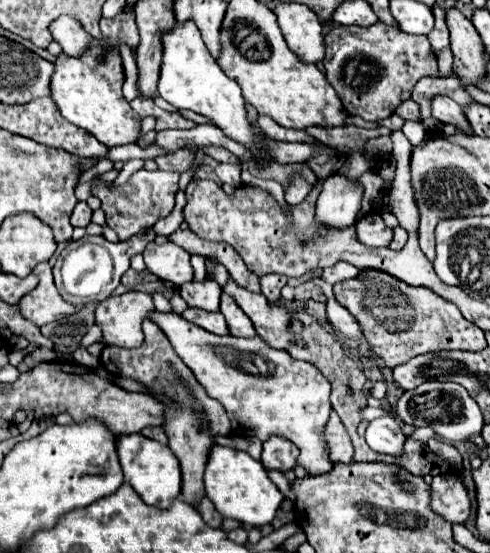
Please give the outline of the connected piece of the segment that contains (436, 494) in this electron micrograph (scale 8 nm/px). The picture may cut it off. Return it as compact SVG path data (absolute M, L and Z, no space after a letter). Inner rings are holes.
M453 473L433 477L429 507L445 521L453 525L465 525L471 515L471 501L467 497L463 481Z

